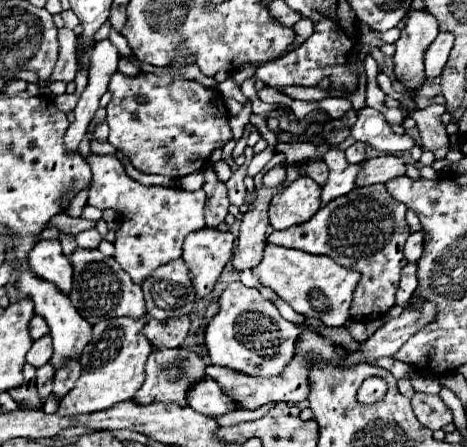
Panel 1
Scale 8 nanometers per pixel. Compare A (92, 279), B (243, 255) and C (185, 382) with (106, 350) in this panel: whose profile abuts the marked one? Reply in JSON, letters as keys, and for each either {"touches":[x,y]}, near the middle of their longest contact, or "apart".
{"A":{"touches":[119,316]},"B":"apart","C":{"touches":[144,375]}}

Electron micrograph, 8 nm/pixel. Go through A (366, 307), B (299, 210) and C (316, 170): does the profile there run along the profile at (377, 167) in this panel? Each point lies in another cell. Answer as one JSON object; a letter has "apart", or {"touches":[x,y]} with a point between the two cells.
{"A":{"touches":[370,184]},"B":"apart","C":"apart"}

